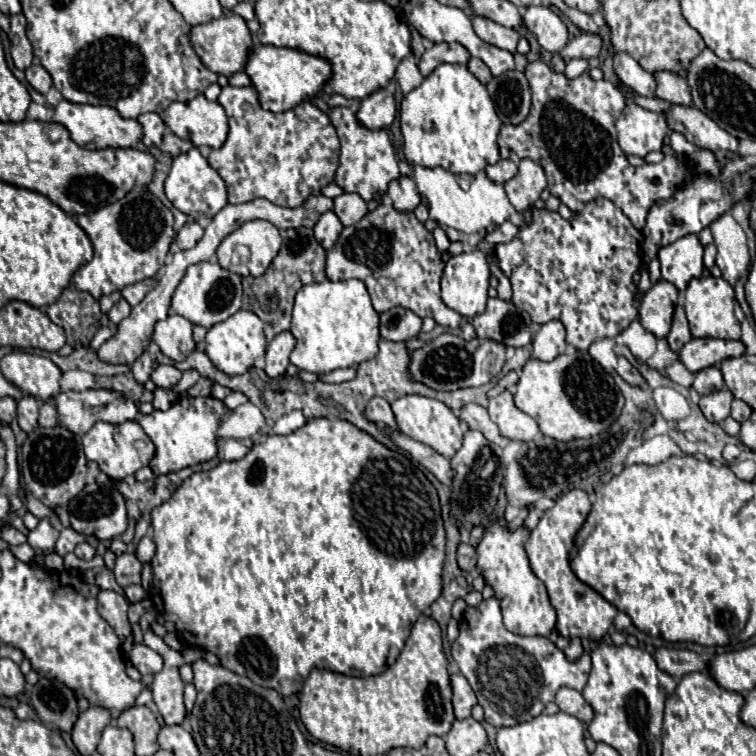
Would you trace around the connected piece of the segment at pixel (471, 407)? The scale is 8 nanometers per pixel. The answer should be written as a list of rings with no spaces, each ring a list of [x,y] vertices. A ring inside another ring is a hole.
[[[466,404],[462,410],[460,410],[460,418],[464,418],[468,422],[468,428],[474,428],[474,430],[480,430],[490,442],[498,444],[498,446],[506,446],[510,444],[510,438],[504,438],[496,424],[490,420],[486,408],[480,408],[478,404]]]

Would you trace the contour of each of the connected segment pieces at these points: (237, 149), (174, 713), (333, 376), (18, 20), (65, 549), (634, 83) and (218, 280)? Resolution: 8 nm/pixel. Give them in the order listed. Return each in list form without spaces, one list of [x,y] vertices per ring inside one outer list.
[[[226,86],[218,96],[218,104],[228,116],[230,130],[222,148],[210,152],[208,162],[222,176],[230,204],[266,198],[278,206],[298,208],[308,196],[320,194],[334,180],[340,142],[328,116],[312,102],[302,102],[292,110],[274,114],[258,104],[254,86]]]
[[[152,628],[144,632],[144,644],[156,650],[164,658],[164,668],[154,674],[154,682],[152,682],[152,696],[158,706],[158,712],[162,714],[168,726],[182,724],[186,716],[186,708],[184,708],[184,682],[180,680],[178,668],[184,662],[192,664],[194,660],[202,658],[204,652],[200,648],[186,648],[184,652],[172,650],[170,646],[164,644],[160,636],[152,632]]]
[[[342,368],[342,370],[334,370],[328,374],[318,374],[318,380],[328,382],[328,384],[338,384],[338,382],[346,382],[352,380],[352,376],[356,374],[356,368]]]
[[[16,14],[16,16],[10,16],[10,56],[16,64],[16,68],[20,70],[26,70],[32,62],[34,62],[34,56],[32,56],[32,44],[30,40],[26,38],[26,18],[22,14]]]
[[[64,528],[64,530],[60,532],[58,542],[56,542],[56,552],[58,552],[60,556],[64,556],[64,554],[72,552],[72,550],[74,550],[74,546],[76,546],[76,544],[80,544],[80,542],[90,542],[92,546],[96,546],[96,544],[98,544],[98,538],[96,538],[96,536],[80,534],[80,532],[72,530],[72,528]]]
[[[628,52],[614,54],[614,72],[634,92],[638,92],[642,96],[654,96],[654,90],[656,90],[654,76],[650,72],[646,72]]]
[[[198,262],[186,270],[186,276],[178,284],[172,296],[172,312],[188,318],[192,324],[210,328],[234,316],[242,304],[242,280],[238,274],[222,268],[218,262]]]

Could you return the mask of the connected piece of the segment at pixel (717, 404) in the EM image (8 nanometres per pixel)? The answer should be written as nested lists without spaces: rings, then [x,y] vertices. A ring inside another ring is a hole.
[[[716,390],[712,394],[706,394],[700,398],[700,410],[702,414],[710,420],[710,422],[722,422],[724,418],[730,416],[730,404],[732,404],[734,396],[732,392],[724,390]]]

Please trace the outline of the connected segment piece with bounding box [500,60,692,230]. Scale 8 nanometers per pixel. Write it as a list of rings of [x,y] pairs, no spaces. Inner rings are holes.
[[[542,60],[528,64],[524,74],[532,92],[530,114],[518,126],[504,124],[500,138],[520,160],[530,158],[544,168],[550,194],[558,196],[572,212],[582,212],[590,200],[606,198],[630,218],[634,228],[642,230],[648,208],[656,200],[670,198],[690,180],[692,170],[670,146],[664,146],[666,156],[662,162],[638,168],[630,166],[626,154],[616,142],[614,128],[616,116],[624,110],[626,100],[612,82],[594,82],[586,72],[570,80],[564,74],[554,72]]]

